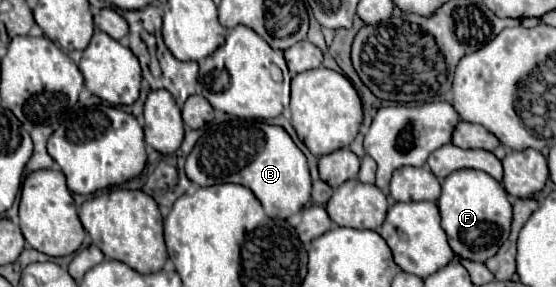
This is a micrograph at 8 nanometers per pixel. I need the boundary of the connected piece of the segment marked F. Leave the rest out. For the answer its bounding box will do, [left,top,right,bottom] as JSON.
[439,170,511,262]

